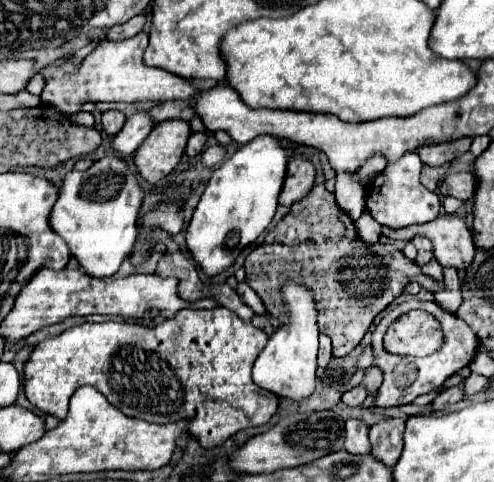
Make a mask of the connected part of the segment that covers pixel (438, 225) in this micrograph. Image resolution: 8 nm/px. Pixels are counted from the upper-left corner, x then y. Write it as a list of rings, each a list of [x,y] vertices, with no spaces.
[[[440,214],[430,224],[413,225],[394,230],[382,226],[382,235],[394,240],[409,241],[416,235],[426,236],[434,246],[434,256],[442,266],[466,268],[474,258],[474,236],[458,214]]]

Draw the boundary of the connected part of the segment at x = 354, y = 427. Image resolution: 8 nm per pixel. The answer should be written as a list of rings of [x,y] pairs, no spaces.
[[[350,418],[346,420],[346,444],[344,450],[352,454],[368,454],[370,442],[368,442],[368,426],[362,420]]]

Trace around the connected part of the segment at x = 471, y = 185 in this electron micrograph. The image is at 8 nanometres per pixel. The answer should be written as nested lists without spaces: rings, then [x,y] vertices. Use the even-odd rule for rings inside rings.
[[[458,172],[458,174],[450,174],[444,178],[444,182],[440,184],[440,192],[444,196],[470,200],[470,198],[474,198],[476,186],[478,186],[478,180],[476,180],[474,172]]]

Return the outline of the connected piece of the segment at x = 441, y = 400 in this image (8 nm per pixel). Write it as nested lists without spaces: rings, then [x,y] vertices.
[[[464,384],[445,388],[432,402],[434,410],[443,410],[448,404],[455,403],[464,397]]]

